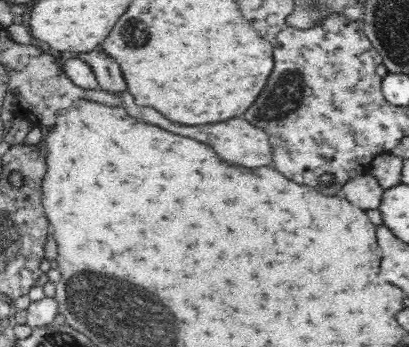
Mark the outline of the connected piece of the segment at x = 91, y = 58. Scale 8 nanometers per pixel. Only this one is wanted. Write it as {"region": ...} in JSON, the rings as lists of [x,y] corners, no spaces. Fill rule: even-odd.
{"region":[[[96,46],[88,53],[77,53],[73,56],[88,63],[95,73],[96,79],[100,85],[100,90],[110,91],[110,93],[120,93],[126,91],[126,83],[122,81],[122,73],[120,67],[116,63],[116,58],[112,58],[110,54],[106,54],[102,50],[102,46]]]}

